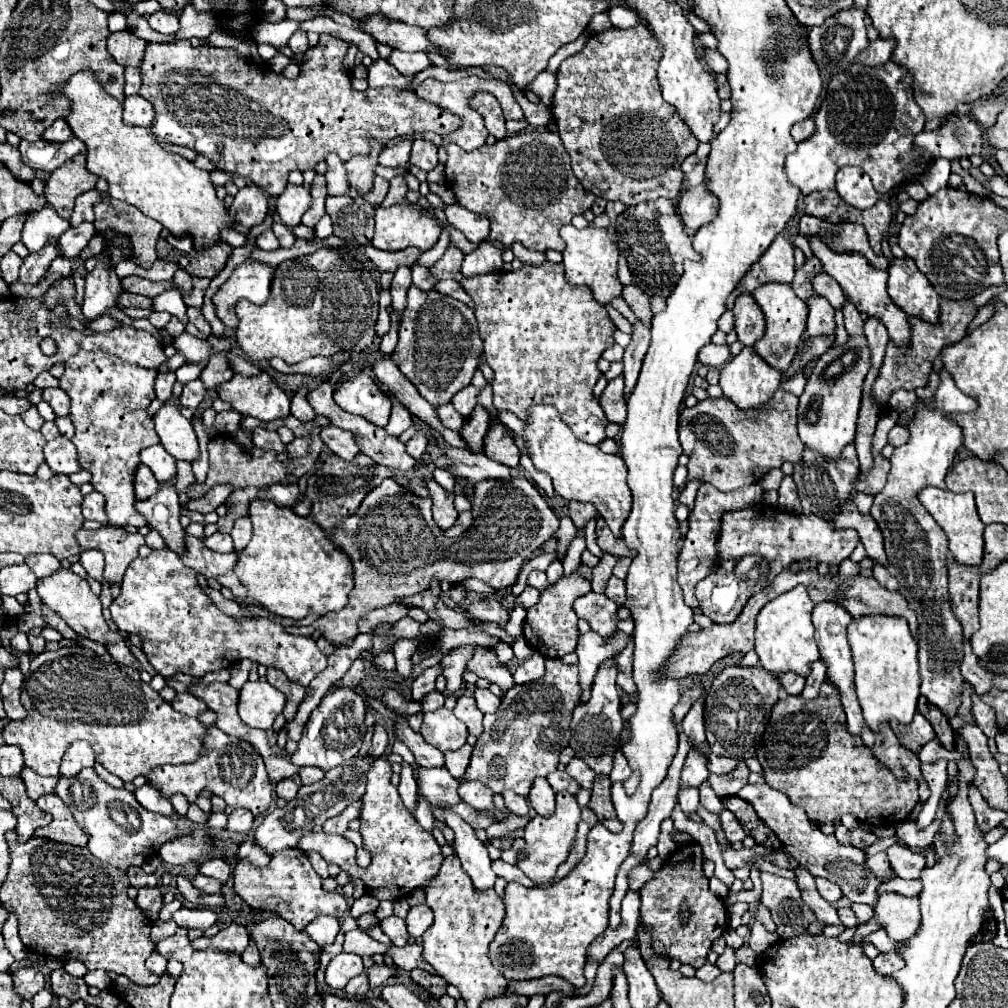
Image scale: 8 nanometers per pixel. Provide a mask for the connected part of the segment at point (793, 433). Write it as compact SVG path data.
M783 388L767 402L761 412L741 412L729 398L705 398L679 416L679 440L689 456L689 480L699 478L717 486L721 492L759 482L771 468L781 468L785 460L797 462L803 456L803 442L797 436L799 398Z

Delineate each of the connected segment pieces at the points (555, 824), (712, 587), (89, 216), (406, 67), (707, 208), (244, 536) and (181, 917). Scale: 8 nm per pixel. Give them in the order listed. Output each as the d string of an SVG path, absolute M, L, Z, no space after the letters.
M557 792L557 808L555 808L555 814L549 816L549 818L543 818L543 816L535 816L529 820L529 824L525 826L525 840L527 840L527 846L525 846L525 858L519 860L519 868L531 878L535 880L537 884L547 884L559 864L563 864L573 848L573 840L575 840L575 834L577 834L577 824L581 820L581 806L577 802L577 798L569 792Z
M765 504L725 512L721 518L721 536L717 542L719 562L713 572L695 586L699 610L715 624L735 622L747 600L755 592L769 586L769 582L773 582L773 578L789 564L817 560L829 566L837 566L851 556L857 542L857 532L837 532L819 516L789 514Z
M89 190L85 194L81 194L77 200L75 200L75 208L73 208L73 214L69 218L71 226L79 226L81 222L93 222L93 204L99 202L99 192L97 190Z
M393 50L389 56L389 64L393 64L403 76L415 76L427 68L431 68L431 60L427 58L425 52L401 52L401 50Z
M703 180L699 186L689 186L677 200L677 212L691 234L709 224L717 216L717 210L719 202L717 196L711 196L707 180Z
M241 516L241 518L245 518L243 520L243 530L241 532L235 532L235 530L231 530L231 538L233 538L233 542L235 542L235 550L237 552L241 552L243 548L245 548L245 544L249 544L249 540L251 540L251 520L249 520L249 516Z
M181 908L173 914L173 922L181 928L199 928L199 930L207 930L215 924L217 920L217 912L209 910L209 908Z

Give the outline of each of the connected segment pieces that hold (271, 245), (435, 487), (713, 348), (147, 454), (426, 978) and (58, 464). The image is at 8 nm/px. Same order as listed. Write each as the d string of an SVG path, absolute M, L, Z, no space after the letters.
M265 230L263 234L257 236L257 248L261 248L261 250L277 250L279 248L279 242L277 242L273 230Z
M433 476L427 478L427 486L429 486L429 494L431 494L431 498L433 498L433 518L437 526L442 531L445 531L455 524L459 516L459 512L457 512L455 506L453 506L455 494L445 492L445 490L433 480Z
M707 344L701 354L699 354L699 360L701 364L705 366L711 366L711 368L721 368L727 360L729 360L731 352L729 352L729 346L723 344L723 346L717 346L717 344Z
M161 444L143 448L141 450L141 462L151 468L151 472L155 474L155 478L159 482L167 482L167 480L171 480L177 474L173 456L169 456L167 450Z
M413 970L413 972L411 972L411 978L413 978L413 982L425 986L435 998L439 998L439 996L445 994L447 982L441 980L441 976L437 976L437 974L429 974L429 972L425 972L425 970Z
M57 436L55 440L47 442L43 448L43 454L45 454L45 462L49 464L49 468L57 474L73 474L81 470L77 462L75 446L65 436Z

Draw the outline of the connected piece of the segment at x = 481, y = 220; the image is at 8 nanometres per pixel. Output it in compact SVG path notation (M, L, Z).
M449 204L445 206L445 216L447 222L459 228L469 242L483 242L489 238L489 218L481 216L477 212L469 212L461 204Z

